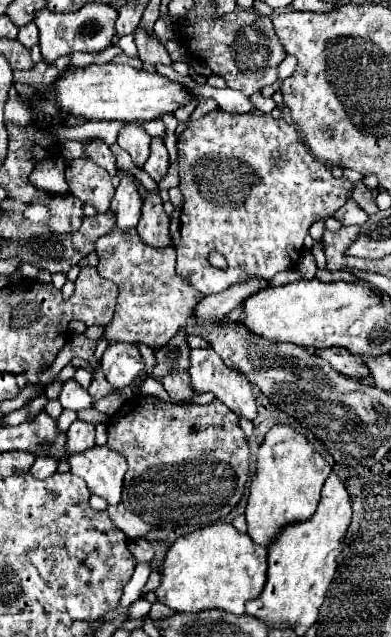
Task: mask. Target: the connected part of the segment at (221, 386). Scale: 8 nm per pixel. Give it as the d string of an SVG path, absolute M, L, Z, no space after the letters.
M208 347L192 349L190 365L196 365L196 379L206 381L206 385L218 385L218 399L230 411L248 421L256 419L256 401L252 387L242 373L226 367L224 361L220 361L220 355Z

